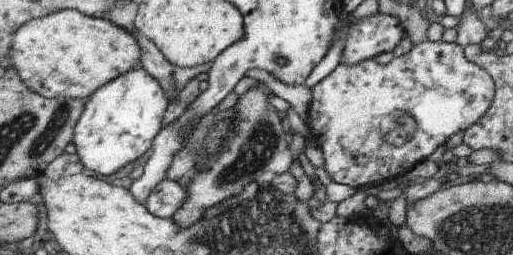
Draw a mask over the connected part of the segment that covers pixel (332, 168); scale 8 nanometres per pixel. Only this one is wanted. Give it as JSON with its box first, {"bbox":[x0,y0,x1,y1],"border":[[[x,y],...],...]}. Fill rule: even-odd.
{"bbox":[308,41,495,189],"border":[[[422,41],[418,45],[414,45],[407,53],[404,53],[400,57],[394,57],[392,61],[388,61],[386,65],[380,65],[380,63],[372,58],[366,61],[362,61],[356,64],[344,64],[339,63],[339,65],[331,72],[326,75],[326,78],[319,82],[313,93],[313,101],[311,109],[308,114],[308,125],[310,126],[310,137],[316,142],[318,147],[322,149],[323,158],[325,159],[325,171],[332,179],[332,182],[350,186],[354,189],[364,188],[365,186],[378,185],[384,182],[398,181],[398,179],[404,176],[406,173],[410,172],[418,163],[425,161],[426,158],[431,155],[434,150],[445,143],[445,141],[458,133],[458,131],[465,131],[468,127],[471,127],[476,121],[479,121],[484,113],[489,109],[491,105],[493,96],[495,93],[494,83],[490,78],[490,75],[484,71],[483,68],[477,67],[470,63],[469,60],[465,59],[463,48],[454,43],[445,43],[444,41]],[[392,115],[408,115],[410,121],[414,123],[414,133],[408,135],[402,145],[398,143],[390,143],[382,131],[382,121],[386,125],[386,117],[392,117]]]}

